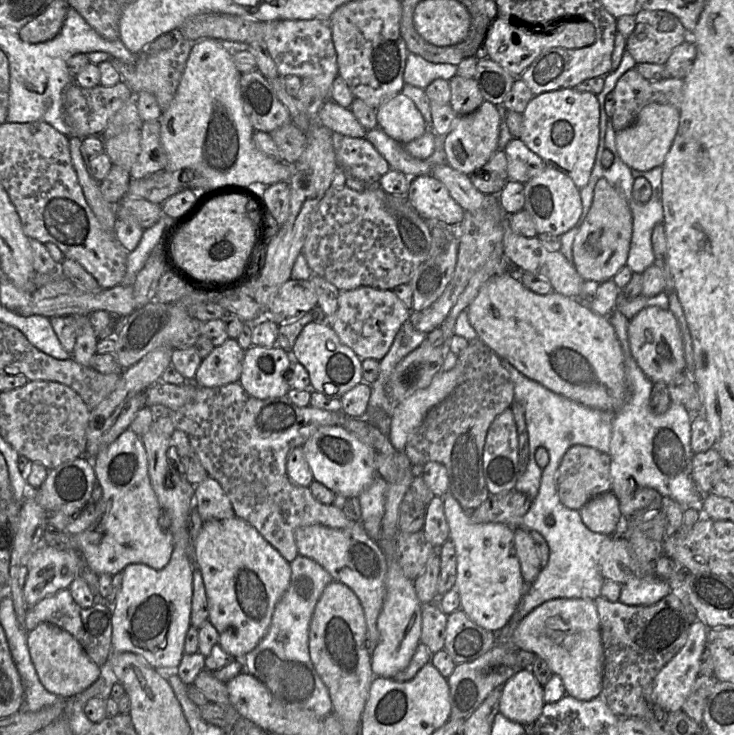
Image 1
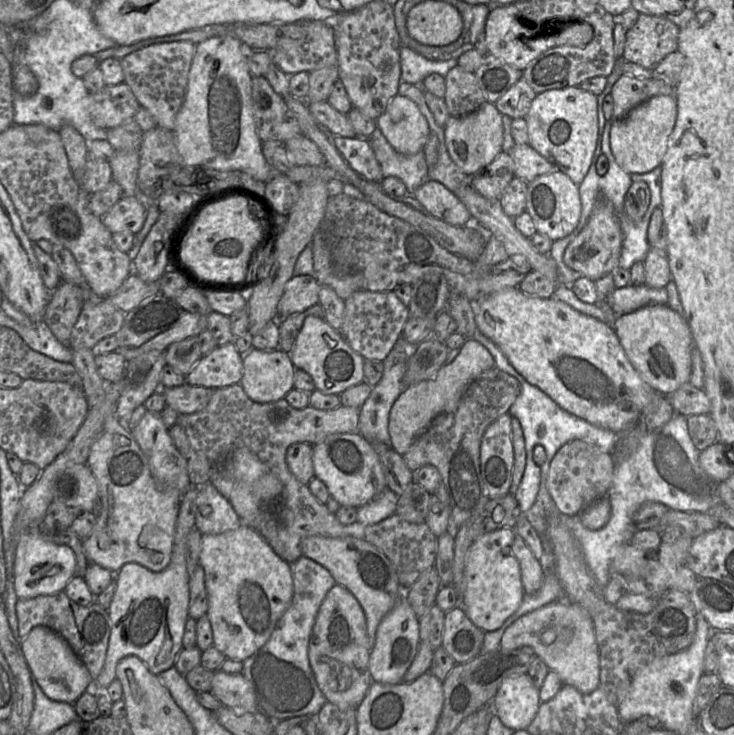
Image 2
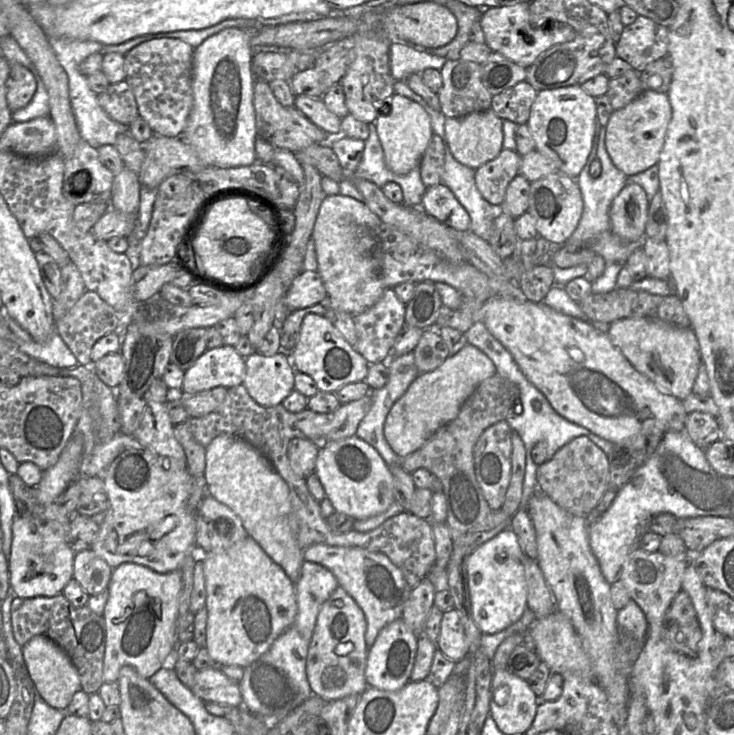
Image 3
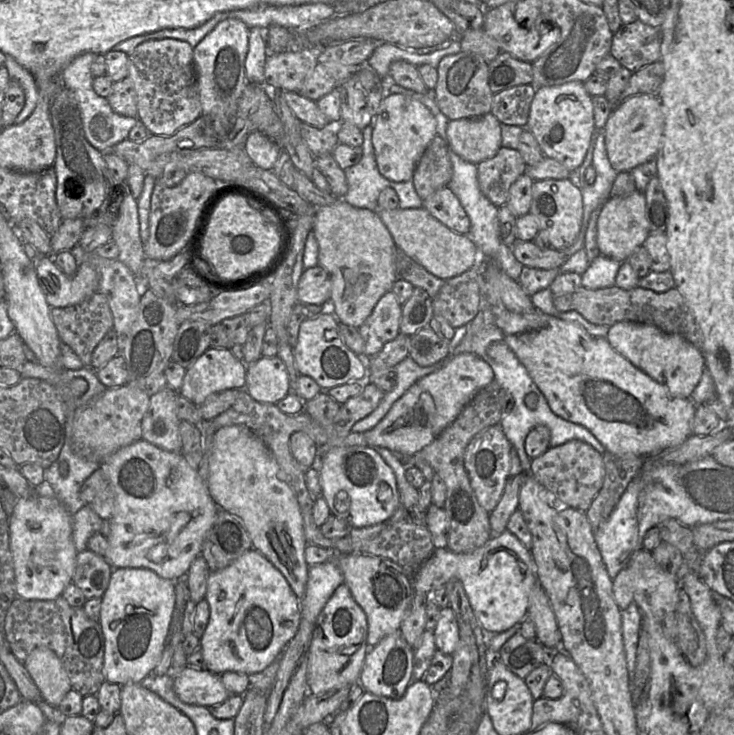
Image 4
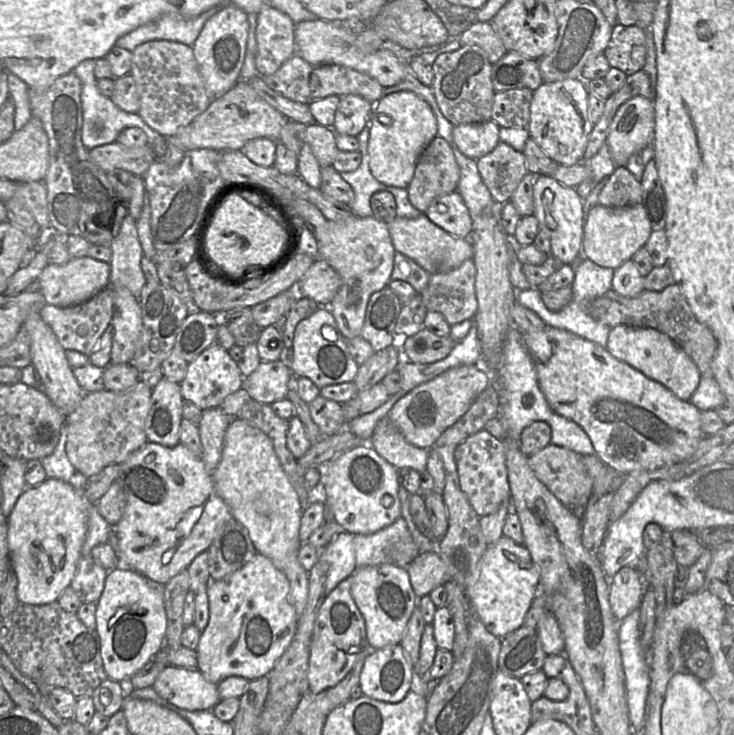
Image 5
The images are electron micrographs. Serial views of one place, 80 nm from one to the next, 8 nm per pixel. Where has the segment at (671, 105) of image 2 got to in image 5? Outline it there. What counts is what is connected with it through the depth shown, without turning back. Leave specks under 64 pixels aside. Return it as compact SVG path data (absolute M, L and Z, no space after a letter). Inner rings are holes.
M634 96L614 115L606 143L617 167L625 167L629 158L652 147L655 133L655 109L651 98Z

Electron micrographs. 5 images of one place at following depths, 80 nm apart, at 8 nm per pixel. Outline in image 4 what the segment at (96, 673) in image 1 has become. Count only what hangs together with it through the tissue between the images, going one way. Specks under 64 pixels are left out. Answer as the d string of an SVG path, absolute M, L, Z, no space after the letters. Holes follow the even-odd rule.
M37 647L27 656L24 666L45 702L57 707L72 687L67 672L54 651Z

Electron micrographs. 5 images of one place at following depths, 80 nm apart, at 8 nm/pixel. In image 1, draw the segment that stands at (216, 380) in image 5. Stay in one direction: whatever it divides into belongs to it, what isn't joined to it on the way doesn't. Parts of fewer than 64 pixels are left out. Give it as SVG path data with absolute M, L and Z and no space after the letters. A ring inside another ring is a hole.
M228 338L202 359L193 382L207 388L239 382L244 353L236 339Z

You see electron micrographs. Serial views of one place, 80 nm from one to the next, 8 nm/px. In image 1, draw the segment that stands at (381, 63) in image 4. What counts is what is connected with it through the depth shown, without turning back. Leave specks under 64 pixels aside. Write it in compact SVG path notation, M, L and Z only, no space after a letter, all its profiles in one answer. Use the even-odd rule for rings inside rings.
M408 53L403 73L404 83L425 90L435 79L449 81L457 74L457 65L450 63L432 63L420 55Z

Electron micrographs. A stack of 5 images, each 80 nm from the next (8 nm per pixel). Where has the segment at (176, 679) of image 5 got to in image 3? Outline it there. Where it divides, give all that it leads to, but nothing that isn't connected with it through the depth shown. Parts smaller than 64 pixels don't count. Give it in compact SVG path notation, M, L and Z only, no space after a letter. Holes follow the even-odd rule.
M219 667L198 670L190 690L203 702L217 702L233 708L243 706L240 684L228 678Z

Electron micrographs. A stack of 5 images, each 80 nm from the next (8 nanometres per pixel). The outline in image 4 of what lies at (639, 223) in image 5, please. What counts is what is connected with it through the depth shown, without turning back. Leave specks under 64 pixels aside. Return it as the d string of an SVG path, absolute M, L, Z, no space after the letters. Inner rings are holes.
M634 191L625 196L610 197L603 205L597 220L597 246L600 255L624 262L650 234L646 219L646 198L643 192Z

